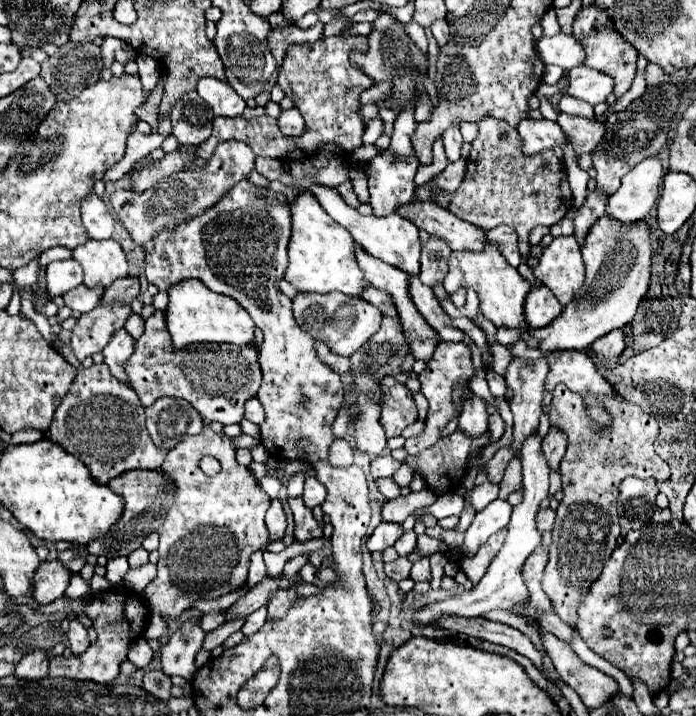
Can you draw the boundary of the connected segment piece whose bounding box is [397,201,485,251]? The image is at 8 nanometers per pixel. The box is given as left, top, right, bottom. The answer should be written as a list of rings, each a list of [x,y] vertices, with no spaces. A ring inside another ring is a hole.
[[[411,201],[405,207],[399,207],[397,215],[409,219],[415,227],[425,229],[431,235],[439,235],[453,251],[481,251],[481,243],[485,241],[483,229],[457,219],[453,213],[431,201]]]

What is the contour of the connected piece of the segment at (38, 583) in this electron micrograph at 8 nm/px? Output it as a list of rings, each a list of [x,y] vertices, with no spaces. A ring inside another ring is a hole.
[[[43,561],[33,583],[33,599],[39,605],[47,605],[61,597],[69,585],[71,571],[61,561]]]

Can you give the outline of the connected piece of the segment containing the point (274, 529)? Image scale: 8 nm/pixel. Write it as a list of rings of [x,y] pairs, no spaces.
[[[273,499],[269,509],[267,509],[267,529],[271,533],[271,541],[277,541],[277,539],[283,539],[285,535],[285,527],[287,527],[287,521],[285,521],[285,511],[281,507],[281,501],[279,499]]]

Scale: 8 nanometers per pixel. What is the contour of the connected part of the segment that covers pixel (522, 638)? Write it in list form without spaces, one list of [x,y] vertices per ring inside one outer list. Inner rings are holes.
[[[447,615],[441,617],[433,627],[443,627],[443,629],[455,629],[457,633],[465,633],[467,637],[477,637],[489,643],[497,643],[503,647],[509,647],[521,655],[525,655],[539,671],[543,671],[543,655],[537,651],[537,647],[529,641],[529,637],[509,625],[487,621],[481,617],[455,617]]]

